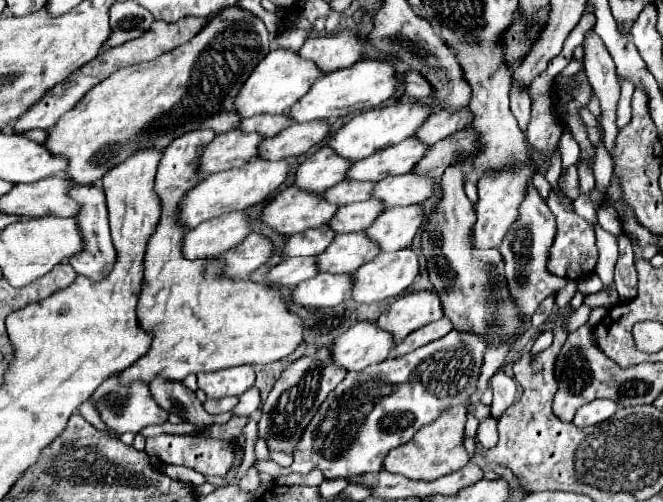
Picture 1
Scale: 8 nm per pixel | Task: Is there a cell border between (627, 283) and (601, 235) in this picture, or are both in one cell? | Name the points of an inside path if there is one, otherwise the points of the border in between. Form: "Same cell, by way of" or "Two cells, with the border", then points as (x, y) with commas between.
Two cells, with the border (614, 283), (614, 272), (616, 268), (616, 262), (618, 261), (618, 256), (620, 254), (617, 237)

